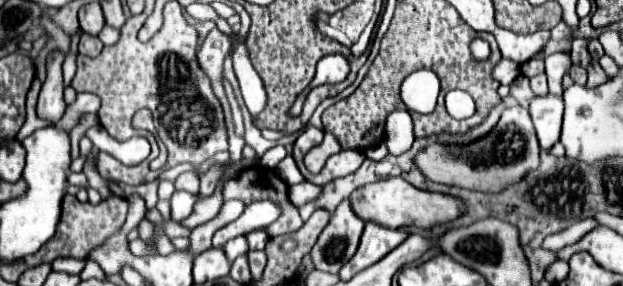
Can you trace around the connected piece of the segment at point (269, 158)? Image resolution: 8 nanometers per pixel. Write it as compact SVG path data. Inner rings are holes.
M274 146L274 148L266 150L266 154L260 158L260 164L266 166L266 168L276 168L278 162L280 162L284 156L286 156L284 146Z

